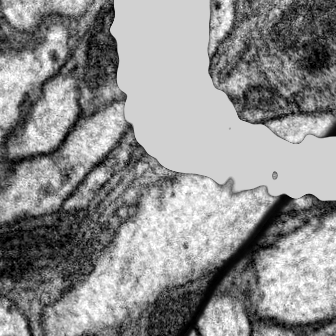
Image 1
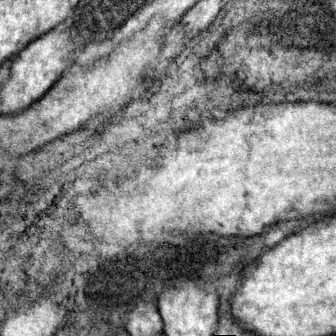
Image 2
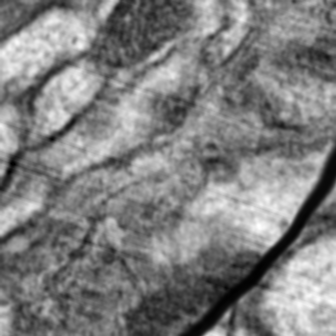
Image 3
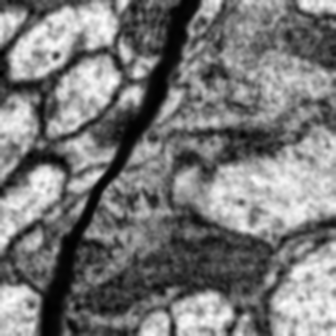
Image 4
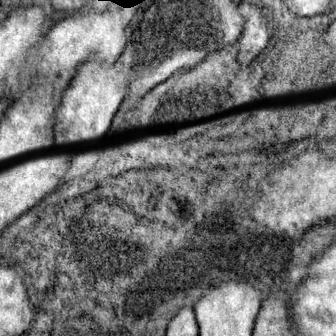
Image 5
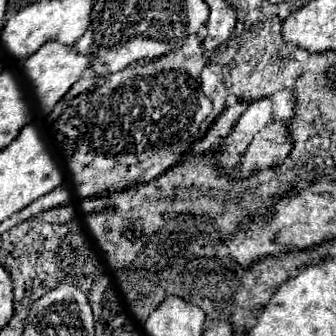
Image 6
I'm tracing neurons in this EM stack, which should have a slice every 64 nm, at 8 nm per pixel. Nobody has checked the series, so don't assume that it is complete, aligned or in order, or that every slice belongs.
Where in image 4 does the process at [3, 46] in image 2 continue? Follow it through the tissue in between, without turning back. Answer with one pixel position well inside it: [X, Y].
[76, 28]

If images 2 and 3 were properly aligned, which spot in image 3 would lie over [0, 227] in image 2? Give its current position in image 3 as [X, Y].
[34, 268]

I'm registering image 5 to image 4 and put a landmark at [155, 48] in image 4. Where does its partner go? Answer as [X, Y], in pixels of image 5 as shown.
[149, 67]

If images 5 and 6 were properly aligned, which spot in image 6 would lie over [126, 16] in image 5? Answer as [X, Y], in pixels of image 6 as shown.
[85, 6]

